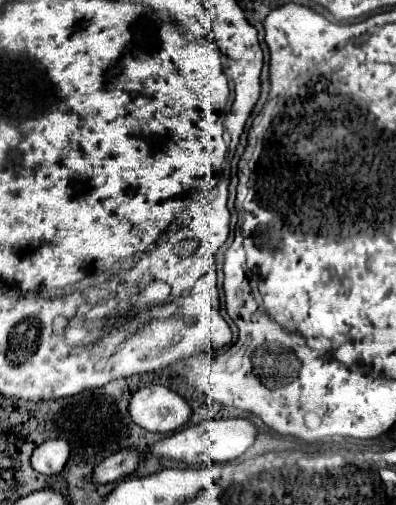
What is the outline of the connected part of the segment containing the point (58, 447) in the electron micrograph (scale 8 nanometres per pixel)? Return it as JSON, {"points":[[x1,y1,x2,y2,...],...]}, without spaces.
{"points":[[50,440,40,444,32,454,32,468,44,476,60,474,70,456,70,446,64,440]]}

